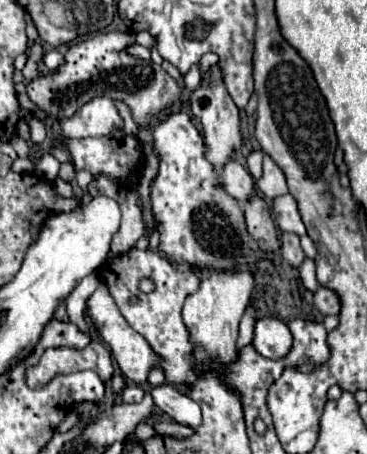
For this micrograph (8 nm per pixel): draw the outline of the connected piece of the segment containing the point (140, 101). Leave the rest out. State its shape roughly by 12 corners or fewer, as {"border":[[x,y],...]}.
{"border":[[135,33],[73,43],[57,71],[27,83],[55,121],[95,97],[121,99],[151,141],[179,99],[161,65],[123,53]]}

